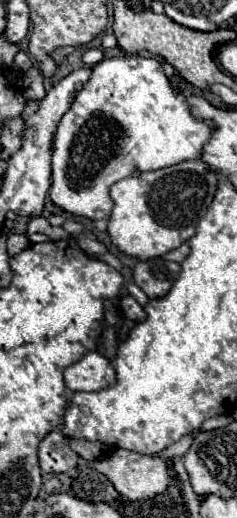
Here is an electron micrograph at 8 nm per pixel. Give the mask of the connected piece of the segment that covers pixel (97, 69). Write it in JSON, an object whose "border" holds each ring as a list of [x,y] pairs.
{"border":[[[141,55],[103,59],[93,65],[91,79],[75,95],[71,109],[61,117],[55,131],[49,197],[63,211],[99,221],[113,209],[113,201],[109,197],[111,185],[129,177],[133,171],[155,171],[187,159],[199,159],[203,155],[203,145],[211,139],[213,129],[215,125],[211,121],[197,119],[191,113],[185,95],[171,87],[159,61]]]}

